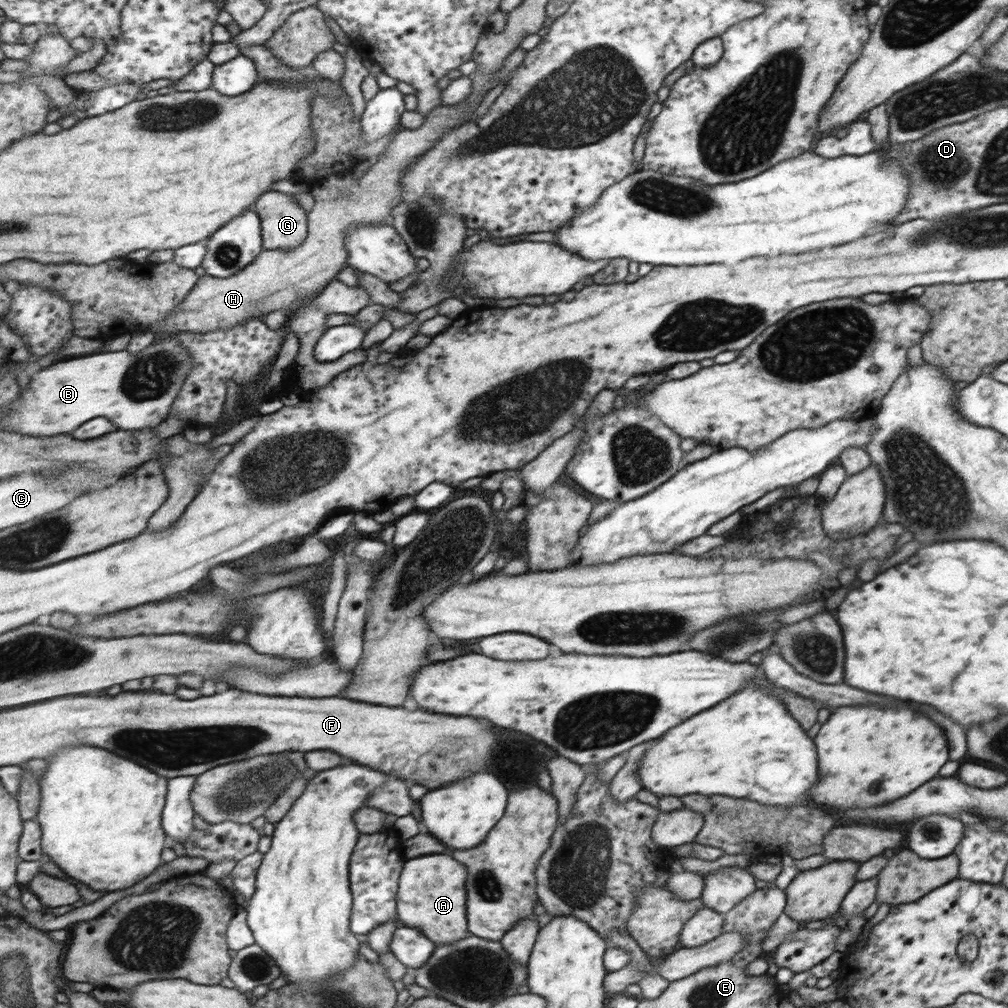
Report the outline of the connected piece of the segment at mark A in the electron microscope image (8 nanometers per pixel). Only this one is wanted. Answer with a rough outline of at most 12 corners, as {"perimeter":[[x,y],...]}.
{"perimeter":[[407,859],[397,920],[438,946],[466,928],[464,865]]}

